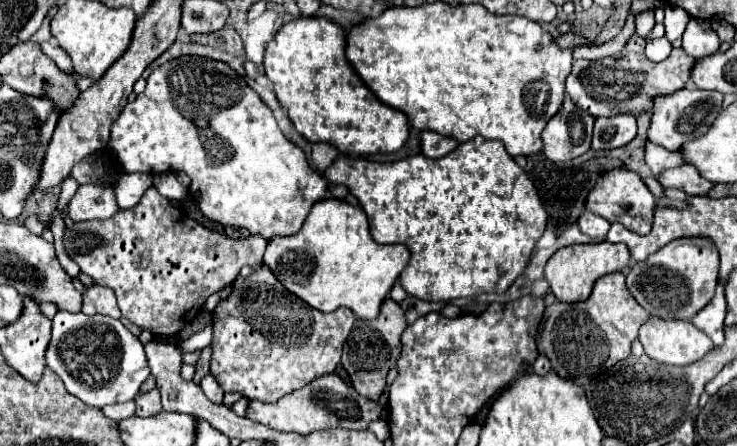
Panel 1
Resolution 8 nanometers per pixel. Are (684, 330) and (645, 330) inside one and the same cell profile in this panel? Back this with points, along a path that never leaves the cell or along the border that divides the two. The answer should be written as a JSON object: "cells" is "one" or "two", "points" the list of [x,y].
{"cells":"one","points":[[665,340]]}

